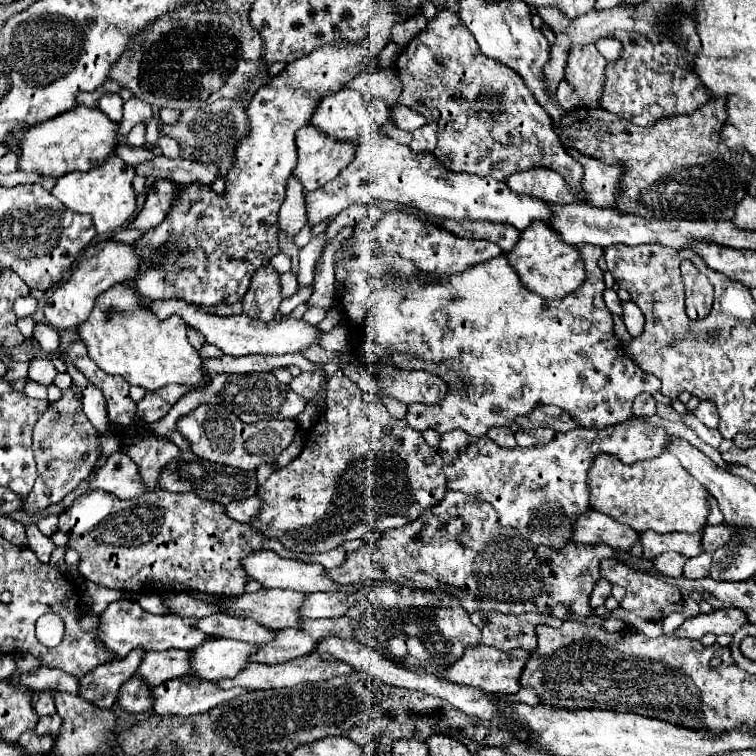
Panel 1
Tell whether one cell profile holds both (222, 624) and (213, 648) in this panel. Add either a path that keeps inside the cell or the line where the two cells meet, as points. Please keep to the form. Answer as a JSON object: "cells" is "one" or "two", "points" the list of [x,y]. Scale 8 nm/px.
{"cells":"two","points":[[210,638],[236,639],[237,641],[242,641],[245,643],[260,646]]}

